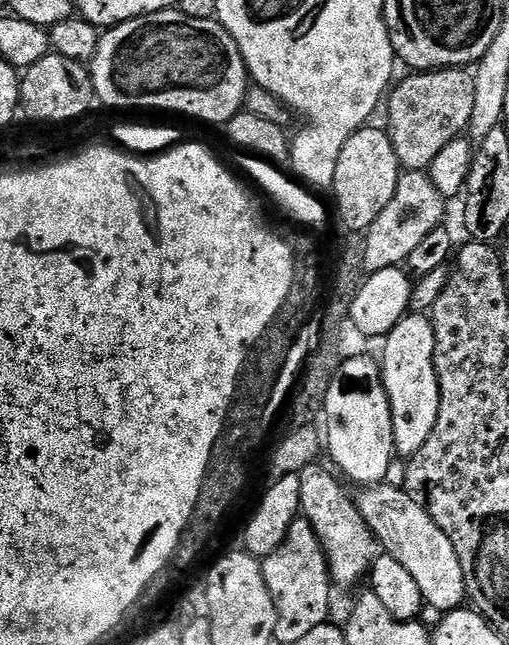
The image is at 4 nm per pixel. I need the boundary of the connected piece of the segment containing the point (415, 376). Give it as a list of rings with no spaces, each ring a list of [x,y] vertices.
[[[409,314],[389,332],[384,344],[384,360],[379,361],[380,376],[392,411],[396,431],[396,452],[410,458],[430,438],[438,422],[440,383],[436,377],[436,335],[432,321],[424,314]]]

